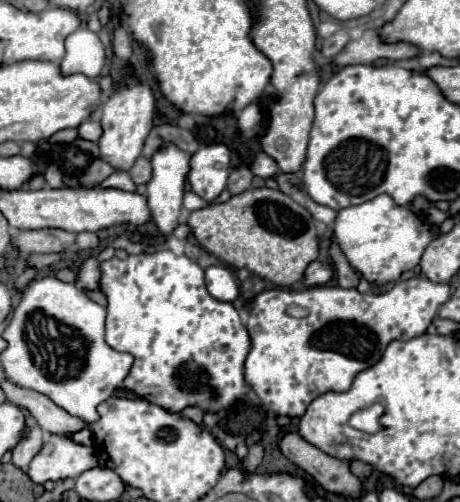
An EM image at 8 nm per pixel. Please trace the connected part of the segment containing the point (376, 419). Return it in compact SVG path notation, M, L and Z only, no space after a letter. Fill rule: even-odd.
M374 403L366 409L360 409L356 411L352 417L350 417L350 425L358 431L364 431L364 433L376 433L380 429L380 417L384 415L384 407Z

